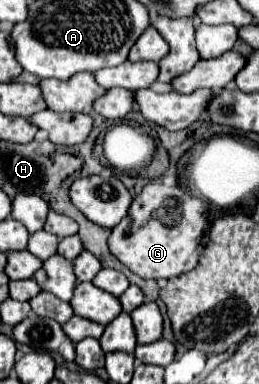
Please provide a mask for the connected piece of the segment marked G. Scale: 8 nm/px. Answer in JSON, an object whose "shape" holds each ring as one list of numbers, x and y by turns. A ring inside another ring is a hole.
{"shape":[[147,183,133,199,127,217,111,229,109,251,135,275,143,279,171,279,191,271,197,265,195,247,205,233,207,205,189,195,183,187,165,187,161,183],[163,221,175,221,165,225]]}

